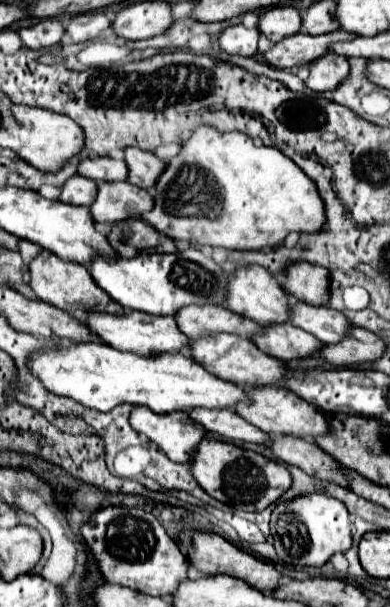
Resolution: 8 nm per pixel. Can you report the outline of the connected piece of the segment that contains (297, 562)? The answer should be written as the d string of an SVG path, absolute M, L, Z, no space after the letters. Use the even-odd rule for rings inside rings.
M304 494L294 500L278 502L272 510L270 534L278 556L290 566L322 566L336 552L352 546L352 530L346 506L328 494Z

